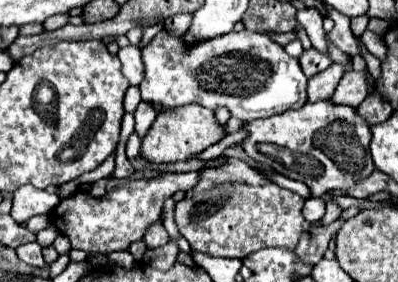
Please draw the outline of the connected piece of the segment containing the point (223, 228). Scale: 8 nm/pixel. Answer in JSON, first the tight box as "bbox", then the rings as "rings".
{"bbox":[175,159,307,259],"rings":[[[239,159],[217,169],[203,169],[201,181],[175,205],[175,223],[191,249],[211,257],[245,259],[265,247],[295,249],[307,223],[301,215],[305,203],[297,193],[283,189]]]}

